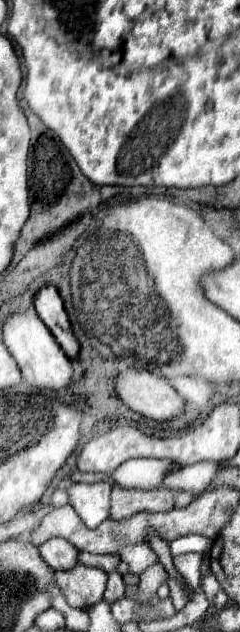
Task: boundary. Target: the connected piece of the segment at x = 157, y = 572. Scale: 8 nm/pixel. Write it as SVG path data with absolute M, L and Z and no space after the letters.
M159 562L140 575L139 597L143 605L149 605L148 595L156 594L157 588L159 588L160 584L162 582L164 583L167 578L168 574Z

